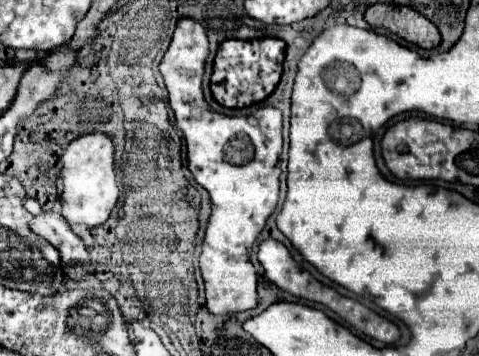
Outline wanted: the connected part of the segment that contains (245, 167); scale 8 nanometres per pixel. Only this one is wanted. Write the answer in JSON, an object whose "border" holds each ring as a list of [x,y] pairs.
{"border":[[[182,18],[176,24],[170,48],[166,50],[160,62],[160,74],[168,90],[168,100],[176,116],[176,126],[182,130],[186,138],[188,170],[192,172],[194,180],[208,190],[210,202],[212,202],[212,214],[208,218],[208,226],[202,238],[202,254],[198,258],[198,266],[200,266],[202,280],[206,286],[206,306],[212,314],[234,314],[234,312],[250,310],[258,302],[256,270],[248,258],[248,250],[252,248],[268,216],[276,210],[276,204],[278,204],[278,176],[280,176],[278,160],[282,152],[282,112],[278,108],[264,106],[264,108],[258,108],[248,118],[248,116],[226,116],[226,114],[210,110],[200,88],[206,56],[208,56],[206,30],[196,20]]]}

